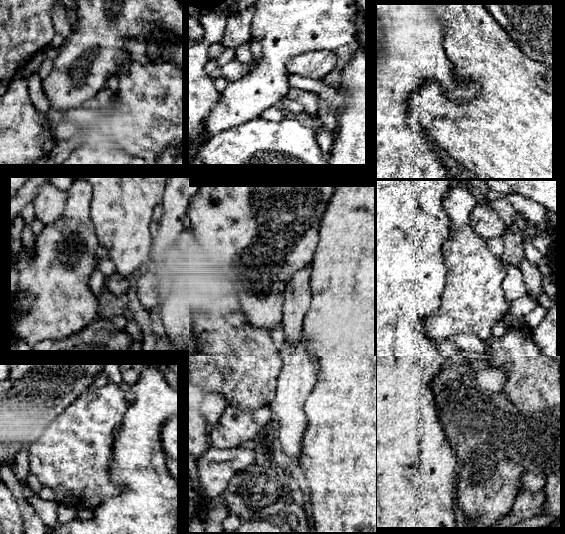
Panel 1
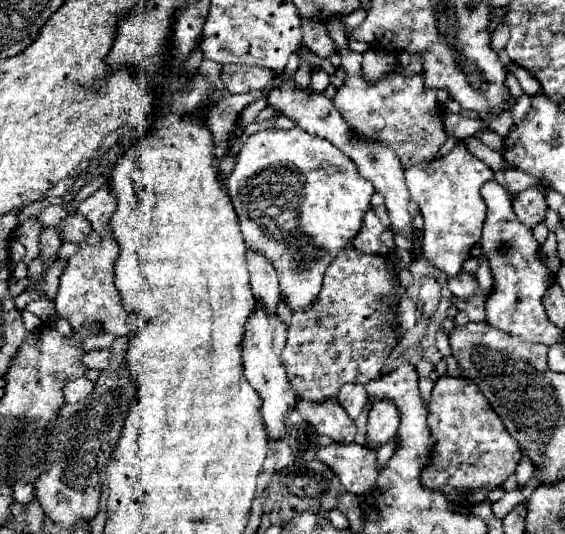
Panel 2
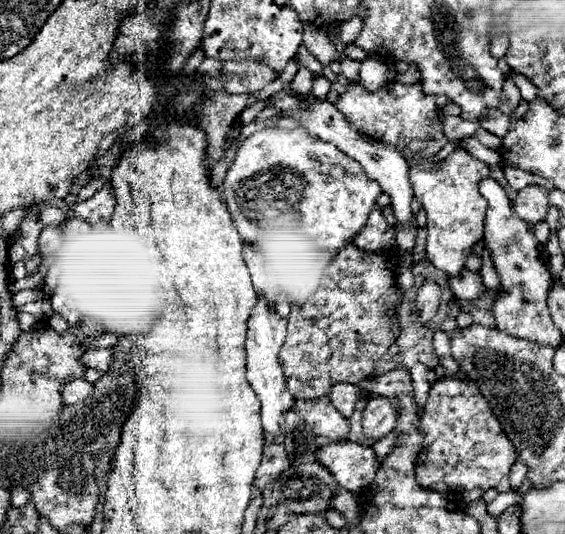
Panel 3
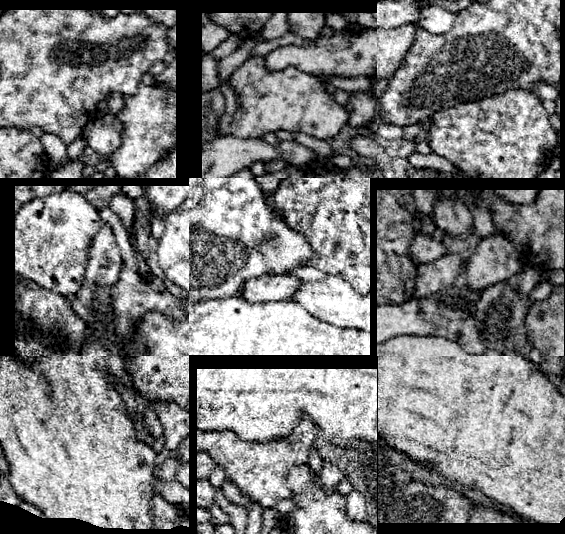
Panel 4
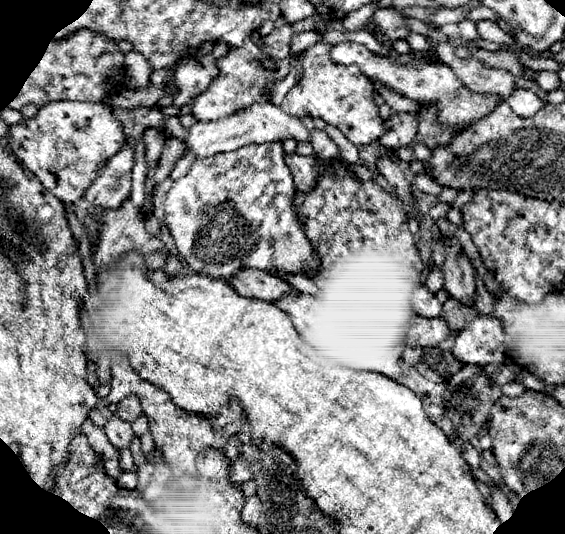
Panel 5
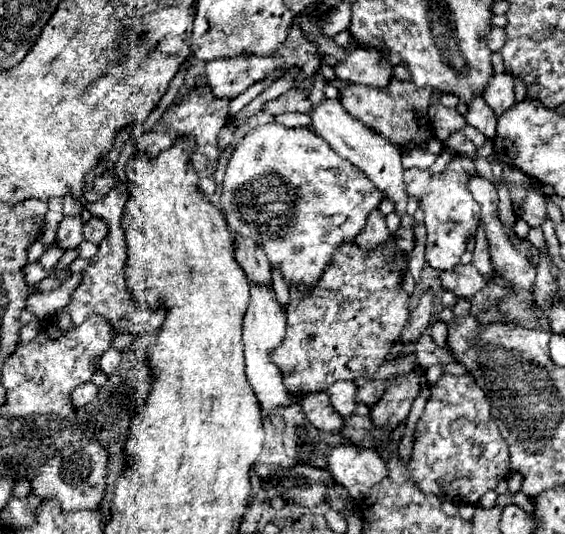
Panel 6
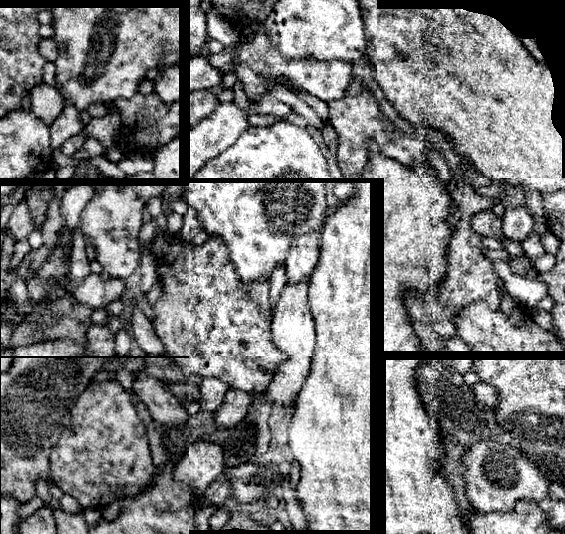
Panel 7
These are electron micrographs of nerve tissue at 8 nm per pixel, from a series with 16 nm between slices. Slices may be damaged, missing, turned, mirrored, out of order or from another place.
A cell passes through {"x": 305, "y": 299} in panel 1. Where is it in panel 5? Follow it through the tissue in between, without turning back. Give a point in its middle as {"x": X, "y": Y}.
{"x": 251, "y": 282}

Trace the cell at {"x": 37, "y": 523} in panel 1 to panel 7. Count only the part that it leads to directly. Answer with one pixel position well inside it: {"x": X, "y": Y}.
{"x": 38, "y": 531}

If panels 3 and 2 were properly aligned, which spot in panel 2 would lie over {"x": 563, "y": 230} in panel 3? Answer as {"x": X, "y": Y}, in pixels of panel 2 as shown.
{"x": 562, "y": 233}

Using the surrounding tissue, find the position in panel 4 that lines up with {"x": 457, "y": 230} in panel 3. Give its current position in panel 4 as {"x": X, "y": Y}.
{"x": 308, "y": 104}

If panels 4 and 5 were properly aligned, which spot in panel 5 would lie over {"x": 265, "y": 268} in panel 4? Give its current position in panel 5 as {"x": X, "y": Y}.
{"x": 269, "y": 265}

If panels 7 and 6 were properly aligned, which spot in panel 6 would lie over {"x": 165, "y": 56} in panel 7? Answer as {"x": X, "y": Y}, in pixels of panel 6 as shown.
{"x": 380, "y": 40}

